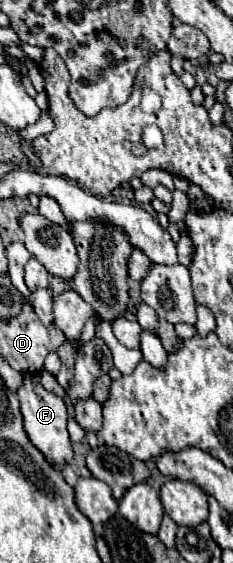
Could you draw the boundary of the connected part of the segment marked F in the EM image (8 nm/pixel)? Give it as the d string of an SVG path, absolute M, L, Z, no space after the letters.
M24 372L22 374L22 386L18 388L16 396L20 400L20 406L22 406L22 416L24 416L24 426L26 426L26 432L28 432L28 438L34 442L34 446L38 446L38 450L42 450L42 454L46 454L46 458L50 462L54 462L58 468L62 468L66 462L72 460L72 446L70 446L70 438L68 438L68 430L66 430L66 404L64 400L46 390L42 384L40 384L40 378L38 374L30 374L30 372Z

